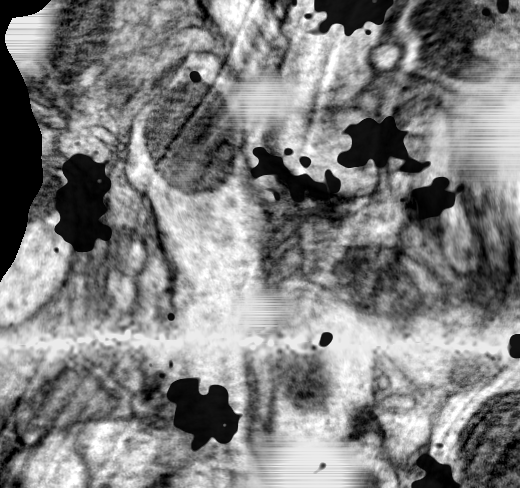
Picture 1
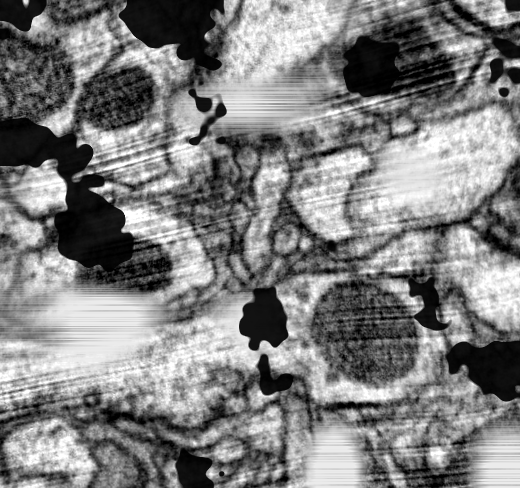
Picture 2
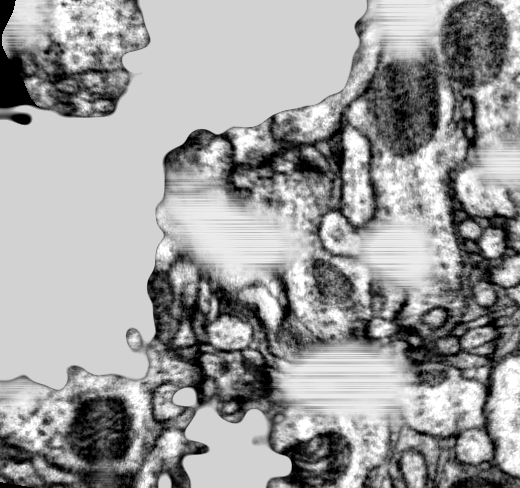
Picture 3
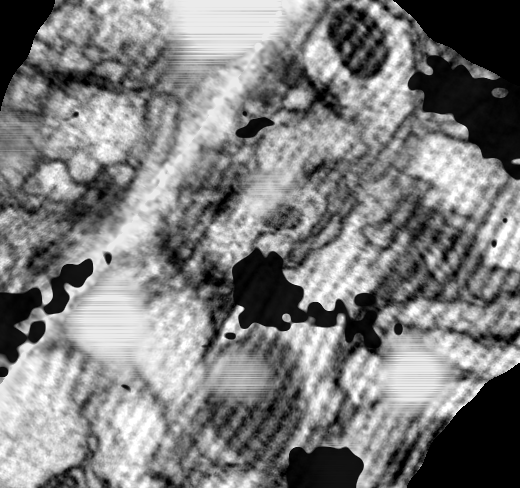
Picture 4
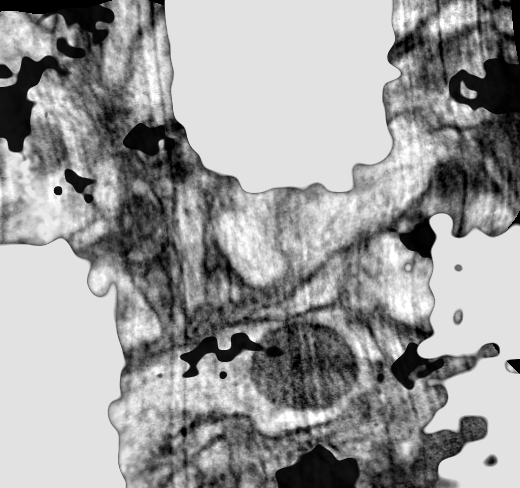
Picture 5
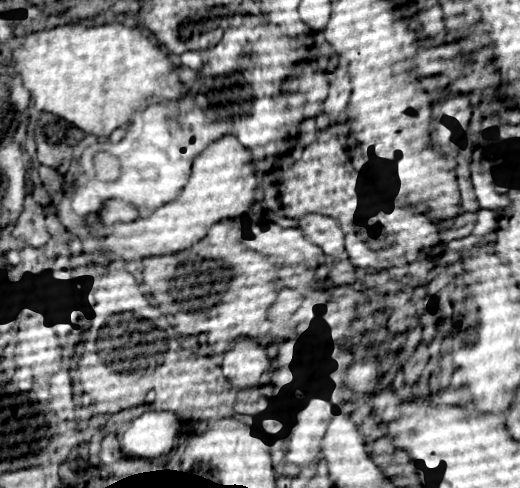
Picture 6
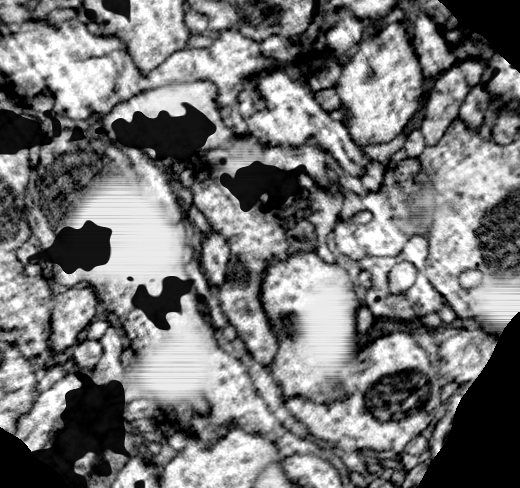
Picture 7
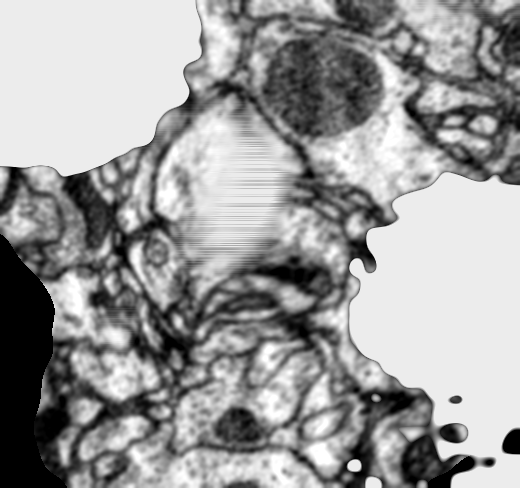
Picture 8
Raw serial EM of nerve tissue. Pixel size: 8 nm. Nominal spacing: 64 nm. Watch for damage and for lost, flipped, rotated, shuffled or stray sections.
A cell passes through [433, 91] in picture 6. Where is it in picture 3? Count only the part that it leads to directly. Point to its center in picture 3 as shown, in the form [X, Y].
[204, 304]

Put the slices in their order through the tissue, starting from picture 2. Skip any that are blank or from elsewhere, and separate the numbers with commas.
2, 5, 1, 8, 7, 4, 3, 6

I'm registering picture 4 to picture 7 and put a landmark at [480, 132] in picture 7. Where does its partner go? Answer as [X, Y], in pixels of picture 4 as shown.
[67, 9]

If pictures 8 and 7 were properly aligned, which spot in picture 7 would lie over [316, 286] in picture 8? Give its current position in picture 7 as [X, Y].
[280, 221]

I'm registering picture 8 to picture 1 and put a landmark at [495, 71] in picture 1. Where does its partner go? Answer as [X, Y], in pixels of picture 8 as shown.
[87, 249]

